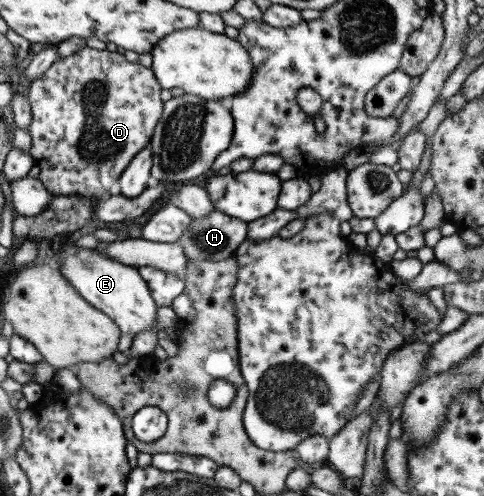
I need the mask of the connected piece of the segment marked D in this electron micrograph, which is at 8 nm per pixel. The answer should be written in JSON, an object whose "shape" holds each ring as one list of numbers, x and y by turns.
{"shape":[[87,46,72,53,72,55,68,55,68,57,58,58,38,79,30,81,28,84,28,93,26,93,32,115,32,122,27,127,27,132,31,137,31,143,28,145,30,149,28,153,32,156,36,167,39,169,37,178,41,181,44,189,52,197,80,195,80,197,98,200,113,194,116,188,116,181,122,171,124,171,126,165,130,163,130,159,142,151,142,149,149,146,152,131,157,125,163,107,162,99,160,99,160,90,160,85,158,85,150,68,142,67,138,62,130,63,130,61,126,61,123,55,120,55,116,51,110,52,106,49,98,50,88,48]]}

